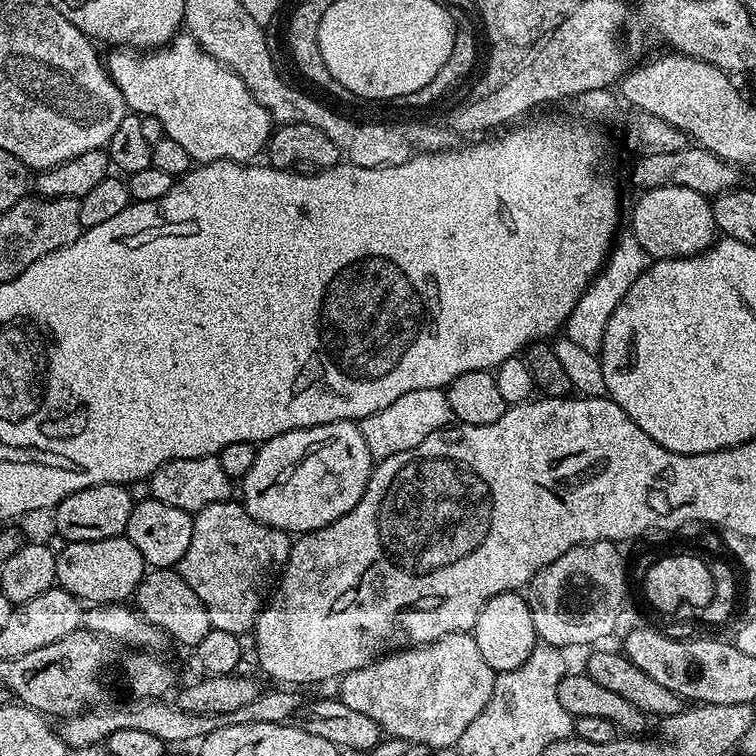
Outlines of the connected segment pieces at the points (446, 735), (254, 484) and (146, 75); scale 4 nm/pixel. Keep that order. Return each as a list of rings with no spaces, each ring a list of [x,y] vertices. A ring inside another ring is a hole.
[[[455,632],[423,646],[408,646],[382,656],[371,664],[358,670],[348,672],[339,677],[340,692],[338,699],[346,702],[350,710],[358,710],[358,714],[366,714],[366,718],[374,718],[378,726],[389,737],[397,736],[403,740],[424,743],[431,750],[452,748],[459,745],[462,734],[478,714],[490,702],[497,673],[482,658],[476,641],[467,632]]]
[[[335,420],[313,428],[299,428],[284,432],[263,441],[257,447],[254,466],[242,481],[244,509],[258,522],[289,534],[313,532],[346,514],[362,498],[368,480],[372,477],[374,461],[370,450],[366,450],[366,438],[362,438],[359,423],[350,420]]]
[[[178,34],[176,35],[168,44],[164,47],[155,50],[112,50],[109,56],[106,56],[106,67],[110,78],[118,86],[118,90],[122,94],[125,105],[133,113],[139,114],[140,116],[153,116],[158,118],[158,122],[162,122],[164,127],[164,135],[174,138],[174,142],[179,142],[179,144],[184,147],[186,154],[190,154],[190,158],[193,162],[199,162],[200,164],[209,164],[215,160],[238,160],[241,162],[252,162],[257,159],[256,156],[265,151],[266,145],[268,143],[268,137],[272,135],[274,131],[274,121],[272,115],[263,108],[254,98],[254,94],[250,92],[246,84],[243,82],[242,78],[222,63],[221,61],[216,61],[213,57],[209,56],[204,52],[202,46],[189,34]]]

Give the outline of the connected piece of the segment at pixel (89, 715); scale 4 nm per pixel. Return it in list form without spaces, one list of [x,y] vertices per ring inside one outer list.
[[[272,686],[269,692],[261,691],[257,694],[254,702],[246,702],[246,706],[238,710],[230,710],[230,714],[190,714],[175,703],[167,704],[169,701],[164,698],[136,702],[131,705],[133,708],[104,706],[99,710],[85,710],[79,714],[69,715],[65,719],[68,721],[59,726],[58,732],[69,749],[103,745],[108,736],[115,731],[127,728],[146,730],[147,733],[156,734],[158,738],[172,746],[182,743],[183,740],[199,742],[205,736],[214,734],[214,730],[222,730],[231,724],[283,724],[291,721],[302,708],[302,699],[300,700],[296,692],[299,691],[288,686]]]

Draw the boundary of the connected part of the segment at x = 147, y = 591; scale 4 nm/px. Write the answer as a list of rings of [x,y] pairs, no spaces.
[[[148,568],[144,573],[142,582],[138,582],[134,607],[154,626],[158,626],[165,637],[177,640],[185,644],[188,650],[194,650],[206,634],[210,634],[213,628],[210,622],[210,614],[206,614],[206,606],[194,590],[190,590],[186,578],[176,568]]]

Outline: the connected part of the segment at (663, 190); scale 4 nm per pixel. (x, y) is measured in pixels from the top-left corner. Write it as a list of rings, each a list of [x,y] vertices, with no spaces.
[[[662,186],[639,193],[632,208],[631,235],[642,242],[649,257],[658,260],[673,260],[679,256],[697,256],[712,247],[718,236],[718,229],[712,217],[709,197],[682,186]]]

